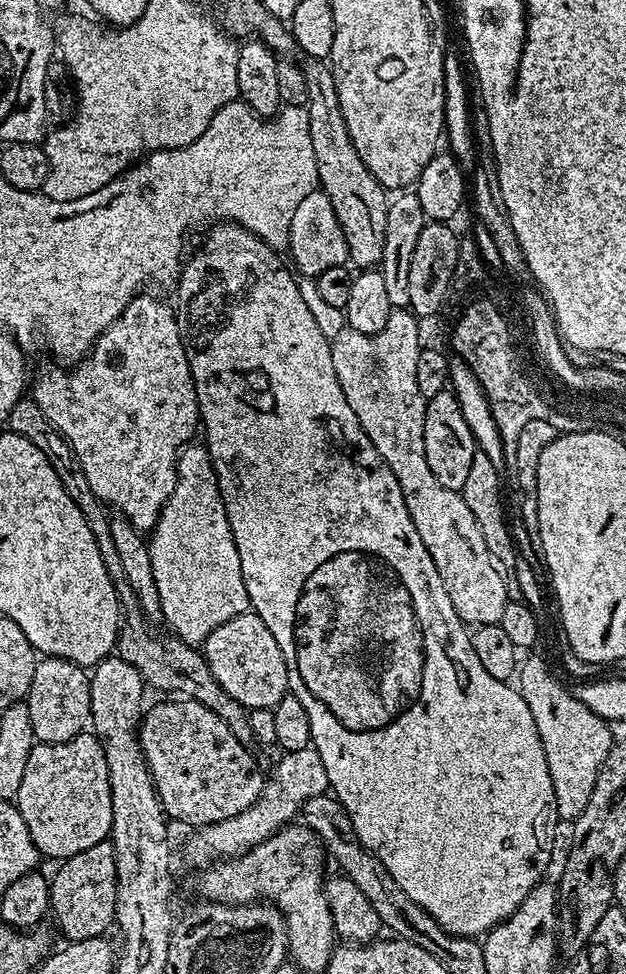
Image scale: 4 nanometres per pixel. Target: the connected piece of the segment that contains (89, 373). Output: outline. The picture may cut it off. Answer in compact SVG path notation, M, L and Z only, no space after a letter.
M141 294L135 296L126 306L126 310L122 310L122 314L117 318L111 326L106 329L92 345L91 352L75 365L73 372L67 372L67 367L56 366L60 368L44 368L36 376L36 381L31 381L30 396L36 400L38 406L42 408L42 412L46 414L46 418L50 420L53 426L68 441L74 453L75 463L80 465L85 472L86 481L90 484L90 490L94 492L100 503L109 509L115 510L119 515L126 517L136 527L139 532L145 534L151 533L156 527L162 506L170 498L170 494L174 494L174 486L176 485L176 463L180 457L180 452L193 443L195 434L201 427L200 407L198 406L198 398L196 397L196 387L194 386L194 378L190 374L190 366L186 358L186 350L184 343L180 337L180 327L176 321L176 313L171 303L163 304L156 296L147 296Z

